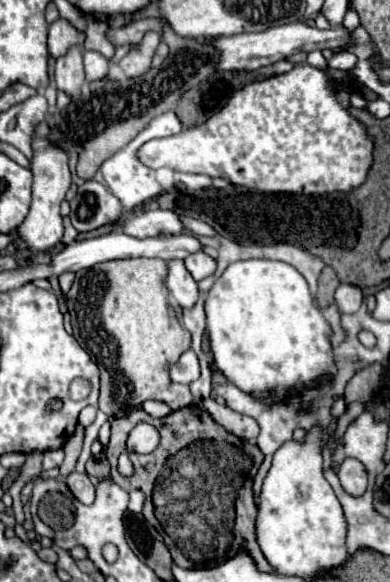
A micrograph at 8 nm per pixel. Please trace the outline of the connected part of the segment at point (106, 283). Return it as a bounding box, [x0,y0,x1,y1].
[67,259,195,417]

